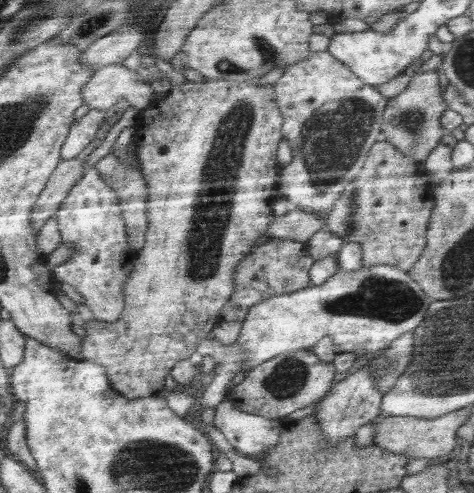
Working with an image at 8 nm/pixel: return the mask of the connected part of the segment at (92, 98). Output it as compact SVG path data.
M123 62L109 64L105 67L98 68L91 80L84 85L83 103L89 106L89 109L107 111L111 106L118 103L123 98L131 103L131 106L140 112L150 105L154 99L154 94L150 92L149 87L139 82L136 70L131 70L127 66L123 66Z

